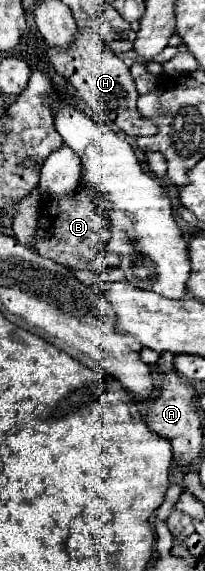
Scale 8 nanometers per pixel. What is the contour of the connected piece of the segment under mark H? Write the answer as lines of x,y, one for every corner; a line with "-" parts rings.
80,28
78,40
72,48
68,50
48,48
48,58
54,64
56,72
64,76
76,88
78,96
92,108
92,112
110,116
124,134
152,136
158,132
158,126
152,120
142,120
142,114
138,114
138,108
136,108
138,92
128,66
108,46
104,46
96,34

